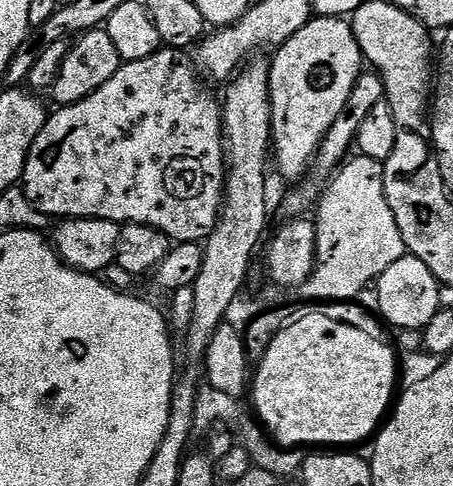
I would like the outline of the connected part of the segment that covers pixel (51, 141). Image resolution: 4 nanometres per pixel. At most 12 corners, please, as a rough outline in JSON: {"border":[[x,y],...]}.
{"border":[[169,48],[47,117],[21,185],[54,220],[201,243],[222,107]]}

